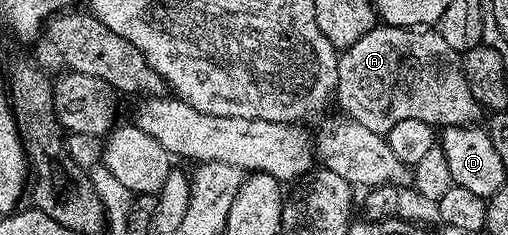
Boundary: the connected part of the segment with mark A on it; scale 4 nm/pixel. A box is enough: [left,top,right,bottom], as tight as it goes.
[334,24,482,135]

